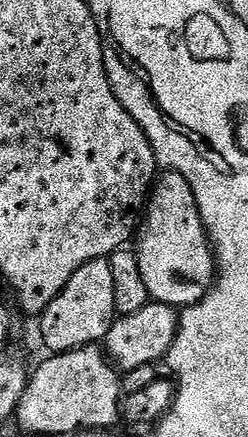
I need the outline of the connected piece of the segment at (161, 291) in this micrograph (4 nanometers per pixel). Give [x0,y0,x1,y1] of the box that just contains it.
[137,172,217,307]

